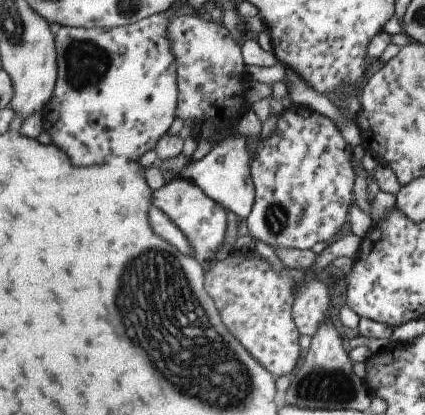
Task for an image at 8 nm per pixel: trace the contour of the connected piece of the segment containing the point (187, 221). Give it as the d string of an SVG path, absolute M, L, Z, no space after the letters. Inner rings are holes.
M182 176L172 178L162 188L155 190L153 204L161 208L183 230L195 248L196 258L204 268L209 269L216 262L215 250L224 244L224 238L226 238L227 209L219 201L208 196L208 193L204 192L204 189L195 181Z

